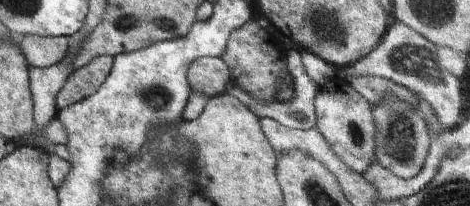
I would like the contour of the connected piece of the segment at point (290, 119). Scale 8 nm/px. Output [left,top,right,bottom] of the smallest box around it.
[268,49,319,130]

